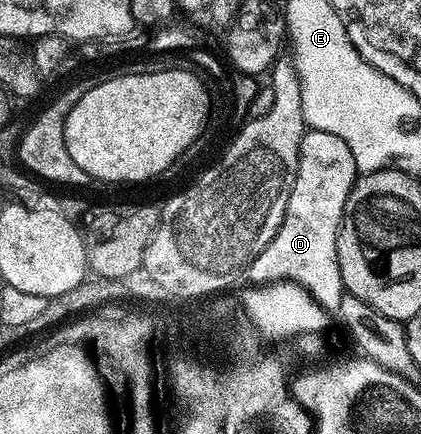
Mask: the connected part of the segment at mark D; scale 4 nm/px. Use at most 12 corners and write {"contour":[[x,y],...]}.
{"contour":[[308,130],[285,217],[249,264],[328,313],[345,294],[337,237],[357,172],[341,137]]}

